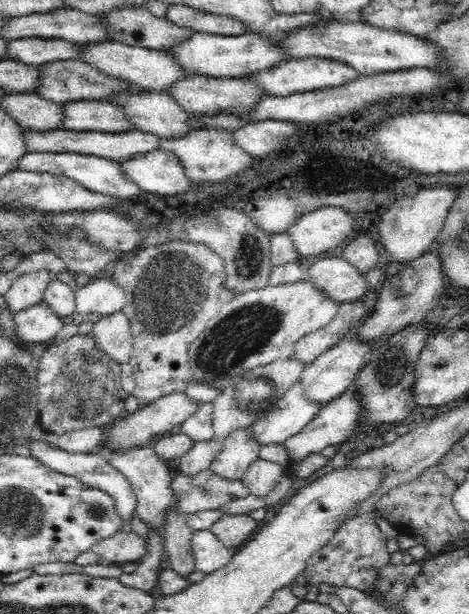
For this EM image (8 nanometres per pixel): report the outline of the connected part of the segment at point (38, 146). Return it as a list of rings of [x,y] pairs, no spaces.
[[[64,128],[56,131],[34,131],[24,129],[27,137],[27,152],[50,152],[50,153],[82,153],[98,157],[105,157],[105,160],[125,162],[135,155],[144,155],[145,152],[155,151],[160,144],[160,137],[153,133],[144,133],[140,130],[130,130],[120,133],[109,133],[99,131],[75,132]]]

